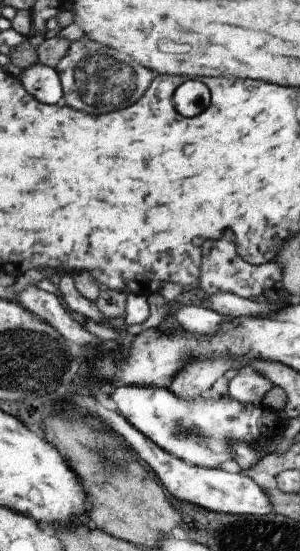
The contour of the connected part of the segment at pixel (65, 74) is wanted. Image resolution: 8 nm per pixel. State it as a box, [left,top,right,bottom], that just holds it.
[55,38,154,115]

